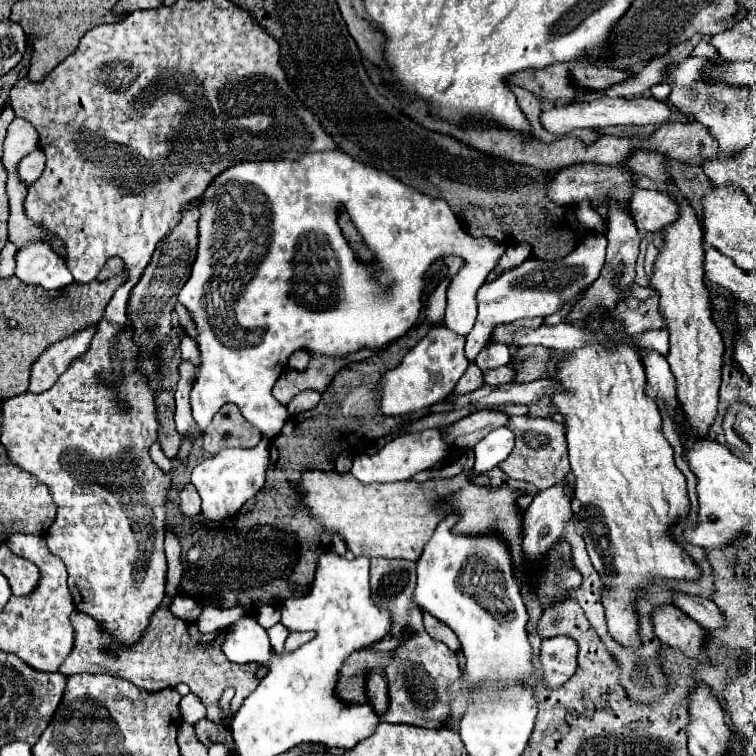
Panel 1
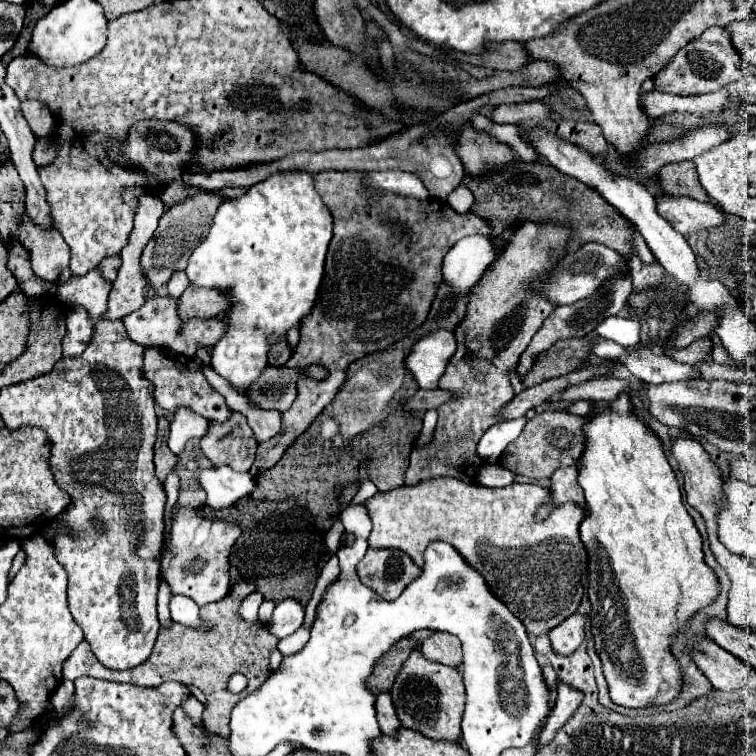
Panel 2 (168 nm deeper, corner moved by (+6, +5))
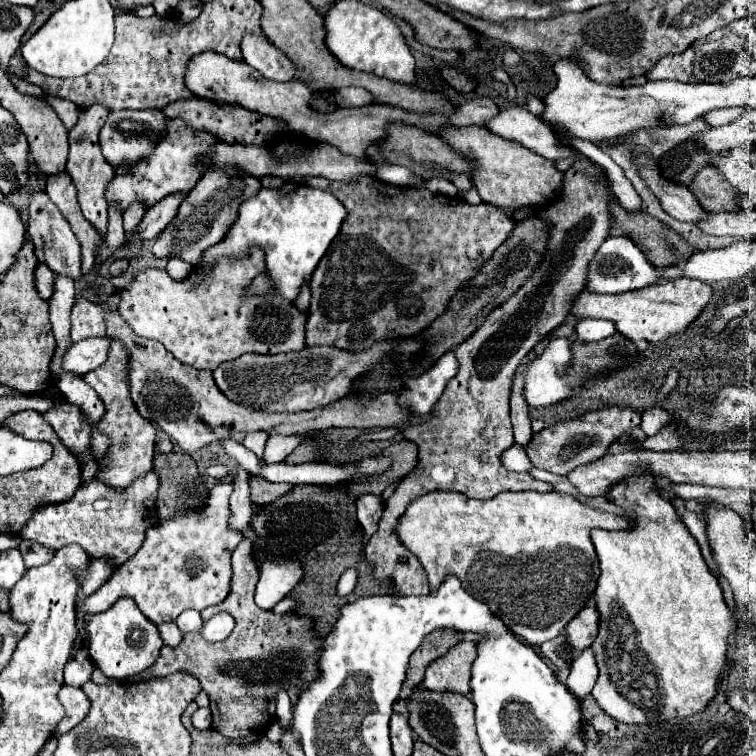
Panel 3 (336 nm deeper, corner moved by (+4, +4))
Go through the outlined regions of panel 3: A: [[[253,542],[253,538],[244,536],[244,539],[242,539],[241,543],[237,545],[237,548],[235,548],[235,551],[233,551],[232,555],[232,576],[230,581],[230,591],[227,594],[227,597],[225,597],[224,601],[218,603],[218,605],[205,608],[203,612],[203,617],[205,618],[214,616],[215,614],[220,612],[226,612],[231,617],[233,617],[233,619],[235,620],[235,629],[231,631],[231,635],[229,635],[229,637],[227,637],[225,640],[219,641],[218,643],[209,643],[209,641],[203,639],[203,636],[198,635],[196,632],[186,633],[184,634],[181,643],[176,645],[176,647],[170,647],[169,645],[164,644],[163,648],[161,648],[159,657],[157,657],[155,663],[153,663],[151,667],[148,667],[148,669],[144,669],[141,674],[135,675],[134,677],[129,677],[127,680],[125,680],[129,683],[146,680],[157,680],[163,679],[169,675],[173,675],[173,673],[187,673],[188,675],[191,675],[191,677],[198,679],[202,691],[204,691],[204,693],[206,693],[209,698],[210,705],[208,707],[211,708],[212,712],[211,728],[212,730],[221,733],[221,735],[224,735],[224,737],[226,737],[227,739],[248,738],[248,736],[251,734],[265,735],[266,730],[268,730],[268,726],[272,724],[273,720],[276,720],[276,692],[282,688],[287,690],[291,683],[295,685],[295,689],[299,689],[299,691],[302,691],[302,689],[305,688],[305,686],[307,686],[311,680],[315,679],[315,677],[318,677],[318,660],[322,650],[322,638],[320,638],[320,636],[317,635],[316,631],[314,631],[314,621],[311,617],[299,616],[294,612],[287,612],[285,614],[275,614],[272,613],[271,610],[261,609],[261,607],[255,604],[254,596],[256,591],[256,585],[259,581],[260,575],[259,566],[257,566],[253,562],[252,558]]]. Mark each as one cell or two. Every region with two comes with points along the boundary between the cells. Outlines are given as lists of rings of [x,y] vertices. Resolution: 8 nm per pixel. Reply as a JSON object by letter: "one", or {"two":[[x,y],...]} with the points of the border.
{"A":"one"}

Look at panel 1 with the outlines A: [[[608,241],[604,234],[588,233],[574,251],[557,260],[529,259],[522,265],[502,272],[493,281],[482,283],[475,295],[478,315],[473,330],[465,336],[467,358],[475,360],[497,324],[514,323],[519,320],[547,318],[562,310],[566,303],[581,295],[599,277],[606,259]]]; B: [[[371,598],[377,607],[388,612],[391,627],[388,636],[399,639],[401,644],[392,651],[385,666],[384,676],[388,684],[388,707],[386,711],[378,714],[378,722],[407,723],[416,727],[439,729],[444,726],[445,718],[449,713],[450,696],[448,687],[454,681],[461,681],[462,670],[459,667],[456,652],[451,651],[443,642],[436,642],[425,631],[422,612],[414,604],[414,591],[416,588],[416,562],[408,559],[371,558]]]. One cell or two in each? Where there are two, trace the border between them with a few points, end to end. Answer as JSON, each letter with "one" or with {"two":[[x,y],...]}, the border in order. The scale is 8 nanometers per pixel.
{"A":"one","B":"one"}

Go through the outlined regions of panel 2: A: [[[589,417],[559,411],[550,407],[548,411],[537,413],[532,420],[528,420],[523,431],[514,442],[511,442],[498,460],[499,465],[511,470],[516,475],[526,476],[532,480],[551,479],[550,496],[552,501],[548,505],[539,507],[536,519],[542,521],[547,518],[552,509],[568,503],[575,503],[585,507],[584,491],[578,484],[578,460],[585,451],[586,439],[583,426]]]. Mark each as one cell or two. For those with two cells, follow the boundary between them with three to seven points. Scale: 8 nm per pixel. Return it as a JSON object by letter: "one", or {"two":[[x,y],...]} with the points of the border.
{"A":{"two":[[577,467],[574,464],[559,467],[550,477]]}}

